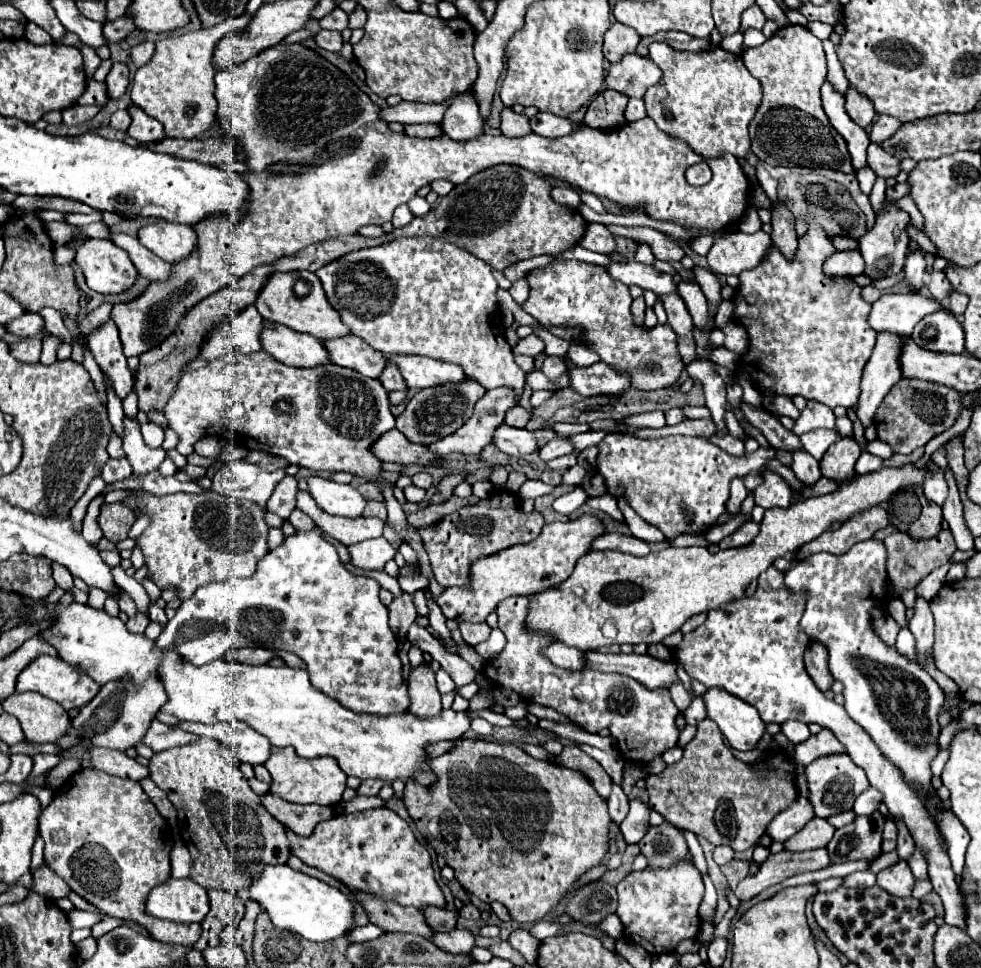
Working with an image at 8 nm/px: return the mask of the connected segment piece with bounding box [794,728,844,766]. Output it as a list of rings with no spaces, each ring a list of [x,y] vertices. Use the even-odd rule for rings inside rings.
[[[822,728],[818,734],[812,734],[808,740],[796,744],[794,760],[796,760],[796,764],[806,766],[820,756],[828,756],[828,754],[836,754],[836,752],[844,752],[844,746],[836,740],[836,736],[832,736],[832,732]]]

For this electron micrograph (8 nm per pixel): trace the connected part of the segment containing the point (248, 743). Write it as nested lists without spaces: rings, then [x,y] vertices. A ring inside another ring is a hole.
[[[180,722],[178,726],[184,732],[196,736],[208,736],[220,740],[222,744],[230,746],[236,752],[240,762],[248,762],[252,766],[264,764],[270,756],[272,744],[268,744],[268,738],[242,722],[220,722],[214,726],[204,726],[198,722]]]

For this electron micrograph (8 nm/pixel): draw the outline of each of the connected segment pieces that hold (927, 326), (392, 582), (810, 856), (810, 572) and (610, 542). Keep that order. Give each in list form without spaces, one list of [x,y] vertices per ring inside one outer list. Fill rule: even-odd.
[[[946,308],[924,316],[924,320],[914,326],[910,338],[926,350],[952,354],[964,352],[964,328],[958,318]]]
[[[371,571],[360,573],[357,575],[374,578],[377,582],[379,582],[382,588],[390,591],[394,596],[402,596],[402,590],[400,588],[397,578],[391,577],[384,571]]]
[[[826,848],[808,850],[808,852],[778,852],[770,854],[768,860],[760,866],[758,874],[746,876],[738,884],[738,900],[746,902],[754,896],[758,896],[762,890],[784,882],[786,878],[802,872],[812,872],[830,866],[830,856]]]
[[[870,538],[870,540],[858,542],[846,554],[840,554],[840,556],[830,554],[830,552],[818,552],[818,554],[810,554],[798,560],[788,572],[784,572],[784,584],[792,594],[804,594],[806,598],[800,630],[812,642],[820,642],[826,646],[830,674],[836,682],[842,682],[844,686],[842,696],[844,696],[844,708],[848,716],[856,724],[860,724],[870,734],[870,738],[880,748],[880,752],[902,770],[904,780],[912,786],[914,792],[918,792],[922,798],[938,798],[932,786],[930,764],[940,752],[938,716],[944,706],[944,694],[940,686],[934,682],[934,678],[918,662],[902,656],[896,650],[896,646],[884,644],[872,628],[872,622],[874,622],[872,610],[890,600],[886,560],[888,560],[888,554],[886,554],[884,542]]]
[[[602,534],[592,542],[592,550],[618,550],[634,556],[648,556],[650,548],[646,542],[634,538],[634,536],[624,536],[624,534]]]

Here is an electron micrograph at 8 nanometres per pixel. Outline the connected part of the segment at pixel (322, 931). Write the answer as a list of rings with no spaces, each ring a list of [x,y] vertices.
[[[288,864],[264,866],[262,872],[250,882],[250,900],[256,900],[270,916],[276,928],[300,934],[310,942],[324,942],[344,936],[354,928],[352,924],[352,904],[334,886],[312,878],[304,872],[292,870]]]

